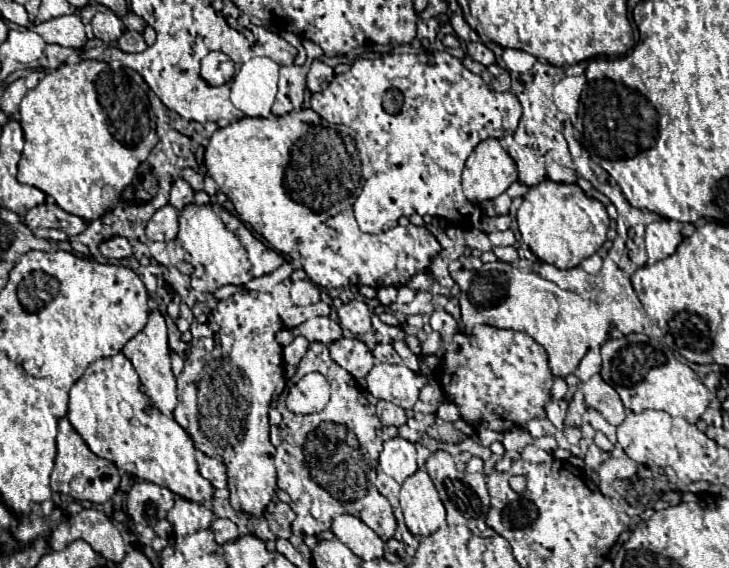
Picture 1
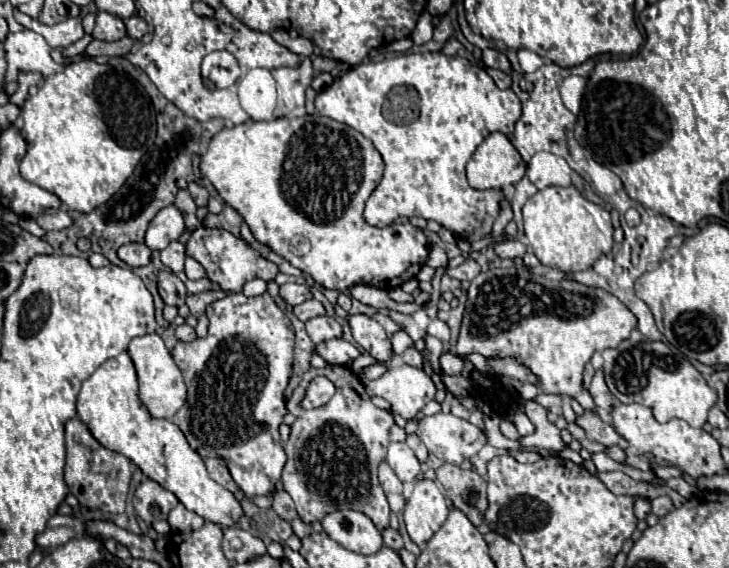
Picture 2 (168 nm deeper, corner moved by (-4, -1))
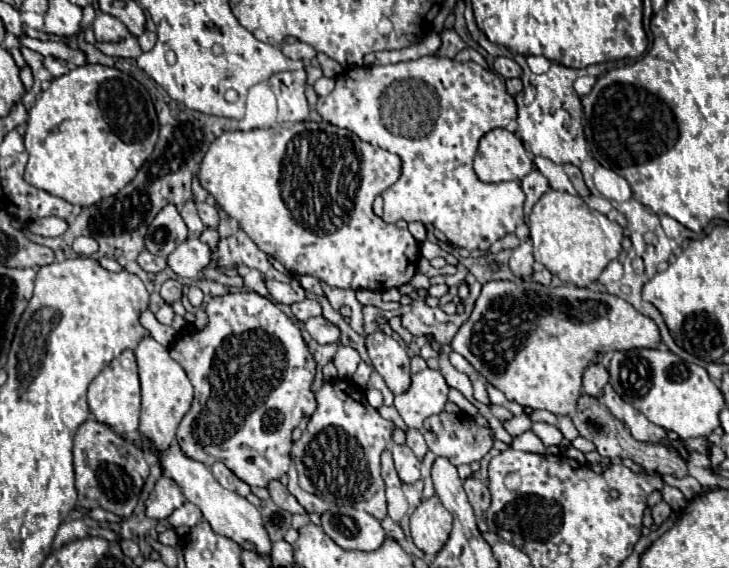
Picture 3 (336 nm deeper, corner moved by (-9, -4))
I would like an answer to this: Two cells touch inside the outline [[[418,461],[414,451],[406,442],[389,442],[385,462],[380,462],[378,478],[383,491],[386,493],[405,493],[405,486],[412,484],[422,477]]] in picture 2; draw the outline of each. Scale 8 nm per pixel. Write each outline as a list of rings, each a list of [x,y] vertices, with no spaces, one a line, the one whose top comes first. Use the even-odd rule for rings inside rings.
[[[389,442],[385,462],[394,470],[398,479],[403,481],[404,486],[408,485],[408,481],[412,484],[422,477],[421,462],[406,442]]]
[[[380,462],[378,478],[381,483],[382,490],[386,491],[386,493],[399,493],[399,495],[405,493],[405,490],[402,489],[405,489],[403,481],[398,479],[396,473],[394,473],[394,470],[391,469],[387,462]]]

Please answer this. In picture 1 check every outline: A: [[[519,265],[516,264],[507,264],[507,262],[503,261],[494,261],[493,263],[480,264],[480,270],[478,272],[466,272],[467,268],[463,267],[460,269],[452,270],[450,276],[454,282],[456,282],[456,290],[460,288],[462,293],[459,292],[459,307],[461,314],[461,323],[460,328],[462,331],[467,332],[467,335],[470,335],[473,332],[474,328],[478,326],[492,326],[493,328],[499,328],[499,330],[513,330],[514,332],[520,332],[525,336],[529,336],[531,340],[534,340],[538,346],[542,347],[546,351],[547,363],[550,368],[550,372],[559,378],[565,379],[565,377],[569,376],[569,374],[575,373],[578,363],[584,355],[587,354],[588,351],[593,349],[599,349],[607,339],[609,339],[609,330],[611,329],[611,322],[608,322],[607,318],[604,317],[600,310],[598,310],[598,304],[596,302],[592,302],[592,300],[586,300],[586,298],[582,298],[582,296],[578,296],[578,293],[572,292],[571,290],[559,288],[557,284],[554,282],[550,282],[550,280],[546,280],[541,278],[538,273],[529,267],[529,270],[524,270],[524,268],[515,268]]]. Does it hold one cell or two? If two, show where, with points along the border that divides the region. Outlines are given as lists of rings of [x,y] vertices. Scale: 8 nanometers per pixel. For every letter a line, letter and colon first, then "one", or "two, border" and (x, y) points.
A: one

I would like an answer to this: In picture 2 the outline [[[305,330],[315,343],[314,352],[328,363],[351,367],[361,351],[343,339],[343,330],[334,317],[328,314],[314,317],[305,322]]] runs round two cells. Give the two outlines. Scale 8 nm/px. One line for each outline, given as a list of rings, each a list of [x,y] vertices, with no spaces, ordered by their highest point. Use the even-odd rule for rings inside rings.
[[[328,314],[314,317],[306,321],[305,325],[306,333],[315,344],[330,341],[330,339],[343,338],[342,327],[334,317],[329,317]]]
[[[343,338],[330,339],[330,341],[315,344],[314,352],[328,363],[344,365],[344,367],[351,367],[352,362],[361,355],[361,351],[357,347]]]

